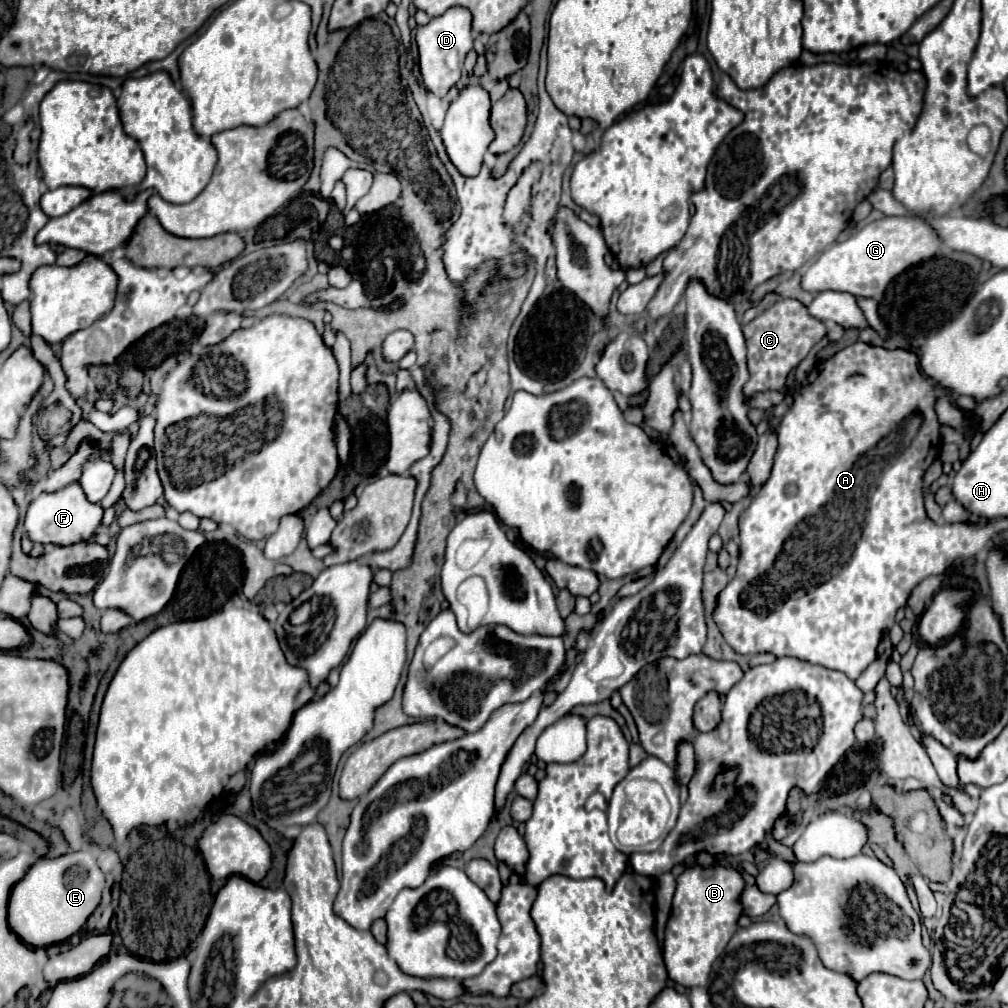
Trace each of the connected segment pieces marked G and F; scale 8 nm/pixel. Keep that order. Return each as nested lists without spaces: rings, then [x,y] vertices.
[[[906,215],[906,217],[884,217],[870,225],[866,225],[862,231],[854,233],[842,243],[830,245],[804,273],[802,277],[802,289],[818,293],[826,289],[834,291],[846,291],[854,297],[874,297],[882,299],[886,285],[898,277],[908,267],[926,261],[940,253],[940,237],[932,227],[926,223],[926,219],[918,215]]]
[[[72,483],[64,489],[58,489],[54,493],[40,493],[28,507],[26,511],[26,531],[28,537],[34,543],[50,543],[50,545],[60,545],[66,547],[68,543],[92,543],[94,535],[100,531],[102,527],[102,517],[104,517],[104,509],[100,503],[88,503],[88,499],[84,499],[84,491],[80,491],[80,485]]]

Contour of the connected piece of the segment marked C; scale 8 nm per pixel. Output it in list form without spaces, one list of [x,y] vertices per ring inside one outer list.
[[[780,299],[760,317],[752,319],[744,327],[744,339],[748,347],[748,371],[750,371],[750,379],[744,385],[746,399],[750,399],[758,391],[782,389],[790,369],[796,367],[810,353],[810,349],[818,345],[824,337],[826,337],[826,323],[820,323],[820,319],[812,319],[812,315],[808,315],[808,307],[798,299]]]

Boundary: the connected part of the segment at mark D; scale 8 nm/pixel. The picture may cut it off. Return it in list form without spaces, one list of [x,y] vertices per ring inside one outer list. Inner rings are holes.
[[[450,7],[444,15],[432,17],[428,25],[416,29],[415,42],[418,47],[418,66],[422,85],[439,97],[444,97],[460,81],[464,59],[472,49],[472,13],[464,7]]]

